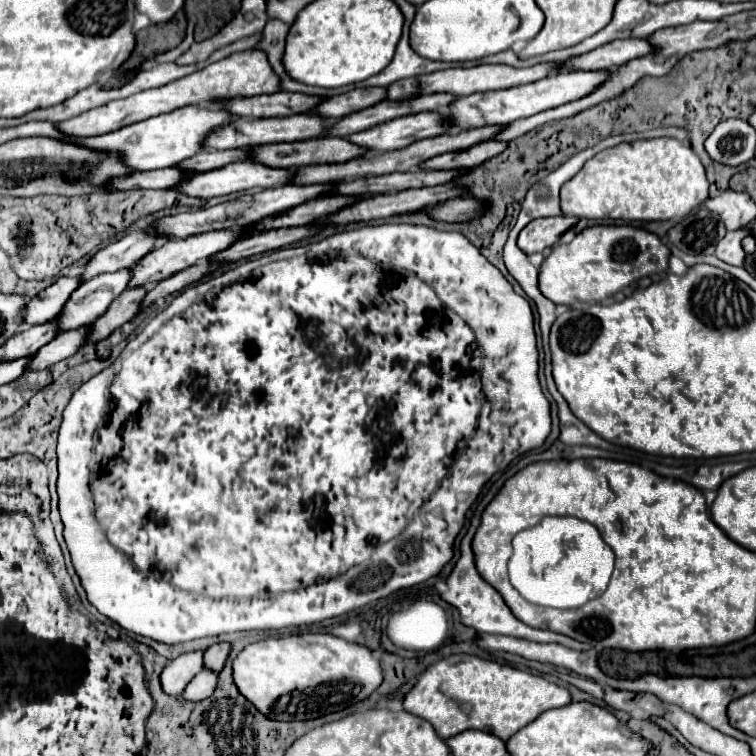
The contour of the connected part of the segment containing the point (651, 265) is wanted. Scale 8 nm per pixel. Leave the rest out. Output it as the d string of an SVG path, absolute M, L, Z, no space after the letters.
M594 225L580 231L570 243L552 247L538 275L538 287L544 297L556 305L572 305L576 301L600 303L632 281L650 273L668 269L670 249L658 235L632 225Z

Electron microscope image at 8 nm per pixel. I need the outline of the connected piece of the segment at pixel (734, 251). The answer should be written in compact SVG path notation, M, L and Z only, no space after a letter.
M730 231L726 233L726 237L716 245L716 257L726 261L728 265L742 265L744 261L744 249L740 245L740 241L748 235L748 231Z

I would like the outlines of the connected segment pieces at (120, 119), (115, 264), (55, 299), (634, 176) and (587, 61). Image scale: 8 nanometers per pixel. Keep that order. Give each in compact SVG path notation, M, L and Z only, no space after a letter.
M250 49L242 53L234 53L218 63L212 63L204 67L202 71L196 71L188 77L182 77L174 83L168 83L158 89L148 89L142 93L136 93L134 97L110 101L110 105L100 105L98 109L92 109L88 113L82 113L78 117L72 117L70 121L56 123L58 131L64 133L66 137L96 137L102 133L112 133L116 129L122 129L126 125L144 121L148 117L168 113L178 107L186 105L208 105L214 99L226 99L226 97L252 97L252 95L262 95L262 93L276 93L280 91L280 81L274 75L266 53Z
M138 231L132 235L126 235L110 245L106 245L104 249L96 251L90 261L86 263L80 281L90 281L90 277L102 275L102 273L116 273L118 269L128 269L128 265L132 267L140 257L144 257L148 251L152 251L154 247L160 247L162 241L148 233L148 231Z
M60 277L48 289L40 291L36 297L26 301L24 323L26 325L40 325L42 321L54 321L60 315L66 299L78 287L78 277Z
M672 137L638 139L604 149L562 185L560 209L584 219L664 221L688 215L708 199L708 181L698 155L690 145Z
M622 39L622 41L610 41L608 45L602 45L594 51L588 51L578 57L570 57L562 63L560 71L570 69L612 69L618 65L628 63L630 59L648 55L652 51L652 45L646 39Z

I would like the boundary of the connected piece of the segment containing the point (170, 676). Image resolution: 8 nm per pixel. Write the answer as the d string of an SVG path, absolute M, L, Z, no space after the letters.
M192 651L192 653L184 653L178 659L170 661L162 675L160 675L160 683L166 695L180 695L186 685L202 671L202 651Z

